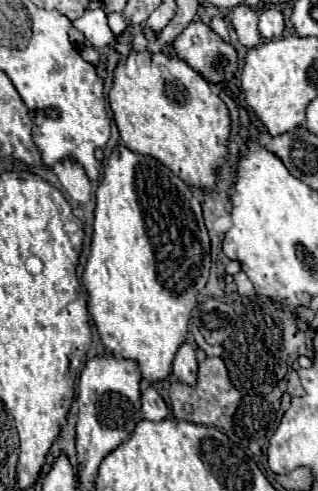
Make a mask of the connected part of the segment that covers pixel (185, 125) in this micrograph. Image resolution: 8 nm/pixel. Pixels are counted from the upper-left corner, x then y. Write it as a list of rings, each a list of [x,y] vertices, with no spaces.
[[[131,47],[131,53],[127,59],[117,63],[113,73],[113,85],[109,91],[109,105],[113,111],[113,119],[117,123],[117,129],[121,133],[121,141],[141,155],[153,155],[159,159],[165,167],[169,167],[177,177],[181,177],[185,183],[195,185],[203,191],[209,191],[217,177],[217,165],[225,161],[227,155],[227,139],[229,139],[229,111],[225,103],[215,95],[209,87],[209,83],[191,69],[185,61],[173,59],[167,53],[151,53],[135,51]]]

